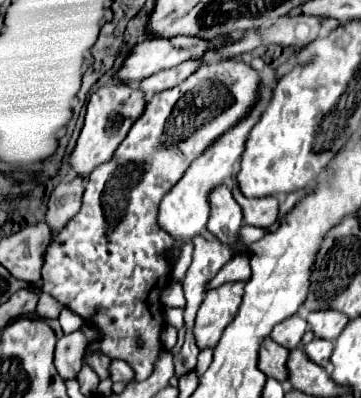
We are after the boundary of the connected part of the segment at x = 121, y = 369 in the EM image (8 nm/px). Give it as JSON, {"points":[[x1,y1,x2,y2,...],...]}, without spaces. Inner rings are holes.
{"points":[[113,360,111,368,111,380,113,382,133,382,133,368,123,360]]}

